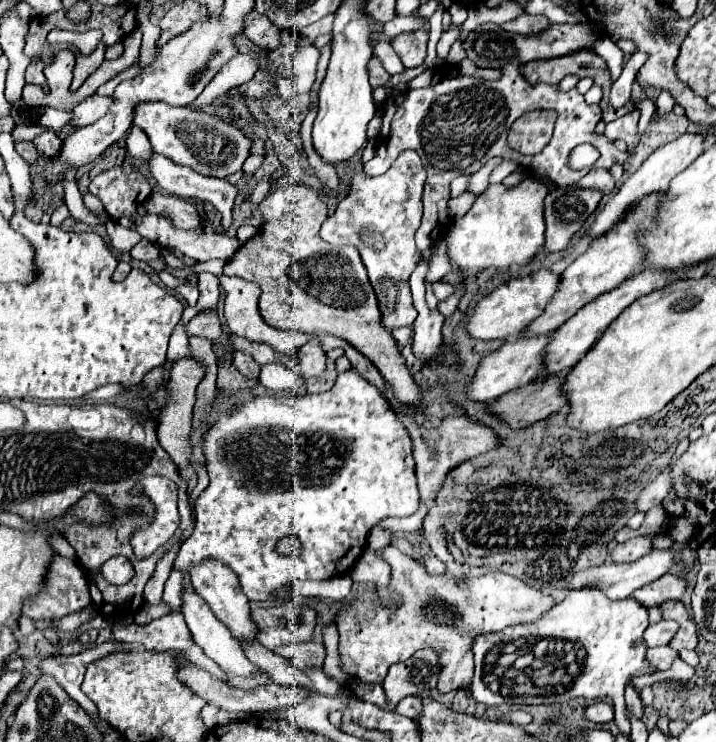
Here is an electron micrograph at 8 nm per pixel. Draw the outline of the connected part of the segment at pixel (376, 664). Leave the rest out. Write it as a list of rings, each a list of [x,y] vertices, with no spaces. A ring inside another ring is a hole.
[[[394,545],[380,549],[380,555],[392,567],[390,587],[404,597],[402,607],[386,609],[380,605],[380,597],[376,593],[366,593],[354,603],[346,605],[336,621],[340,633],[342,667],[360,681],[382,683],[392,663],[410,659],[426,645],[434,647],[442,659],[438,691],[448,693],[452,689],[462,689],[472,681],[474,675],[474,659],[470,651],[474,635],[502,631],[510,625],[532,623],[558,603],[552,595],[544,595],[518,577],[506,573],[486,573],[482,577],[456,583],[446,579],[446,575],[428,575],[420,563],[400,553]]]

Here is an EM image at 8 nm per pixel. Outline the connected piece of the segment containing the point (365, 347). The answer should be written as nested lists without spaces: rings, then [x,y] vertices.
[[[286,185],[270,195],[258,205],[266,217],[264,227],[258,235],[254,235],[250,241],[246,241],[240,251],[236,251],[234,259],[226,263],[224,275],[236,275],[244,281],[254,281],[260,285],[260,313],[264,315],[264,321],[276,329],[286,331],[300,331],[300,333],[328,333],[334,337],[340,337],[348,341],[352,347],[356,347],[362,355],[366,355],[380,371],[380,375],[390,383],[394,397],[406,405],[406,407],[418,407],[420,405],[420,387],[412,379],[408,365],[402,357],[402,353],[396,347],[396,341],[392,333],[384,331],[380,327],[380,311],[376,307],[376,295],[370,287],[364,263],[352,245],[328,245],[320,239],[320,225],[328,217],[328,207],[324,201],[320,201],[318,193],[306,185]]]

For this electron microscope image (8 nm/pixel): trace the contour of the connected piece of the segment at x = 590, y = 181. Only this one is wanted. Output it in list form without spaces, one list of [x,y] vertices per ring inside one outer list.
[[[590,169],[578,183],[578,189],[596,189],[602,191],[604,195],[608,195],[614,189],[614,179],[610,177],[610,173],[606,169]]]

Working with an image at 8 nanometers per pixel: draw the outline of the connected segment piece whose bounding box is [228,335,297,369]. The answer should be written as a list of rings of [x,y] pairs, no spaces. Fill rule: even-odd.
[[[228,335],[228,338],[230,341],[232,341],[235,350],[250,355],[261,366],[274,361],[280,361],[280,363],[284,363],[284,365],[290,369],[297,365],[297,357],[295,358],[280,355],[268,345],[248,341],[235,335]]]

